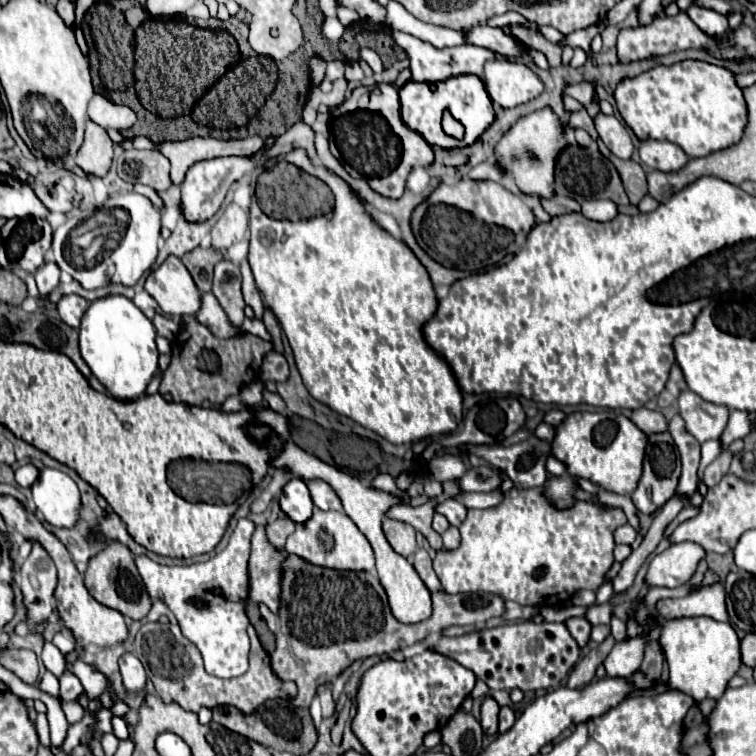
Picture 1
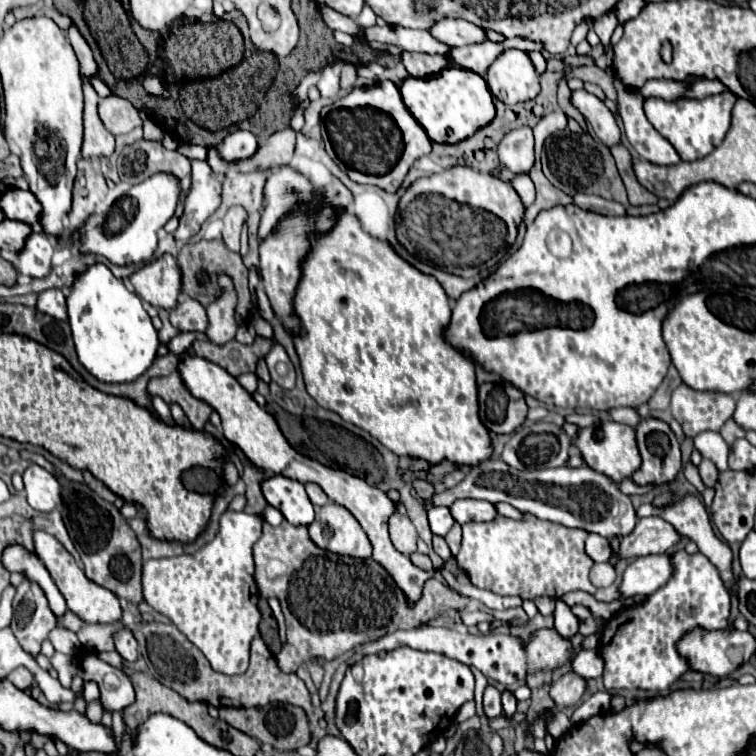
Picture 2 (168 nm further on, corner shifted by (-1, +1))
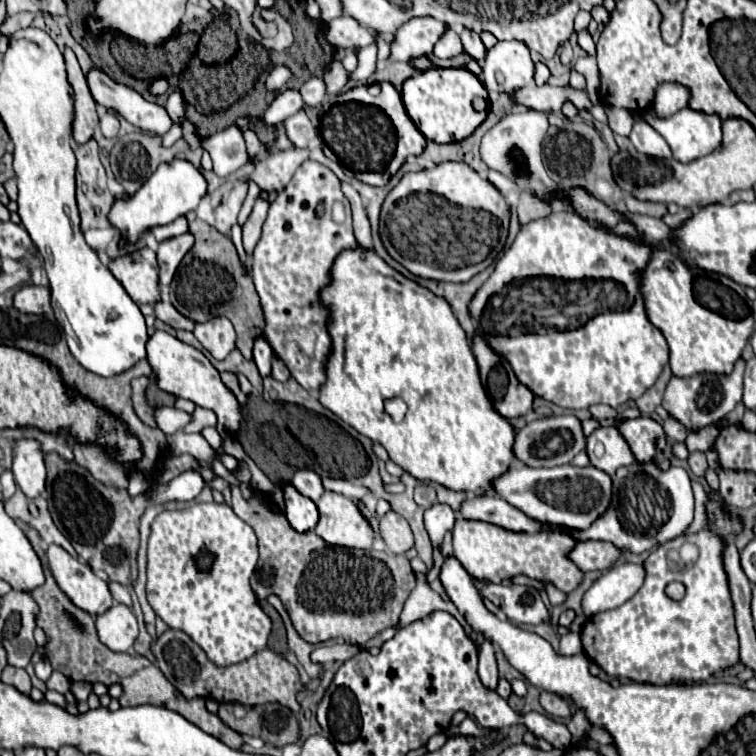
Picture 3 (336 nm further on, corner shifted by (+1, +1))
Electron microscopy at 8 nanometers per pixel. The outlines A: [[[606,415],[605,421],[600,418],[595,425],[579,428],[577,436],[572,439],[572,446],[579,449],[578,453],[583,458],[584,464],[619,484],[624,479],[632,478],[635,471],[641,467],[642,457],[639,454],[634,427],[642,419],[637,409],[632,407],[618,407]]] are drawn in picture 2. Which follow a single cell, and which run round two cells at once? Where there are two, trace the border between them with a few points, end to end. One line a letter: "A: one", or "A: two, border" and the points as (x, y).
A: two, border (606, 416), (620, 422), (633, 428)

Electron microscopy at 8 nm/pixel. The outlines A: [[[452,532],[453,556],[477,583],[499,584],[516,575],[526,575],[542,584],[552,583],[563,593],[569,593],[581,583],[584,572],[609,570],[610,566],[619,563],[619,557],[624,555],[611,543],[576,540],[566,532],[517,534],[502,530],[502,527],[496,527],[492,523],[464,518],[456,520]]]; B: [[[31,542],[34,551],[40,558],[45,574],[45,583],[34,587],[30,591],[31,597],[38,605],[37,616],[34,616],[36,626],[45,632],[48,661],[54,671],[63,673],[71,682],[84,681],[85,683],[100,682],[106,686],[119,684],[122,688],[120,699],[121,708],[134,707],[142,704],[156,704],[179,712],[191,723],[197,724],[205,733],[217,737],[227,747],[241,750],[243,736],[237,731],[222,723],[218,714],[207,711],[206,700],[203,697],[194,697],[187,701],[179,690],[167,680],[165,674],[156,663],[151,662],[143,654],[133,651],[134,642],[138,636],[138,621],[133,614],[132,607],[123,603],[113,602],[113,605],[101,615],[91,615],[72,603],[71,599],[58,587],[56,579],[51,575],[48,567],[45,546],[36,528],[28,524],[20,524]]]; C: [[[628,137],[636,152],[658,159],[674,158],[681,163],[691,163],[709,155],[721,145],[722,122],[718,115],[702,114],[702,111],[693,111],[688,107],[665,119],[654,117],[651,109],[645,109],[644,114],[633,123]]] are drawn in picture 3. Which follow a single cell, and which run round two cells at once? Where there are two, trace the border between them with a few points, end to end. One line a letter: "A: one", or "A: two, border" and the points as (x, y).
A: two, border (576, 540), (565, 555), (580, 570), (584, 571)
B: two, border (94, 616), (96, 632), (100, 640), (112, 650), (132, 651)
C: two, border (640, 116), (668, 144), (672, 157)

